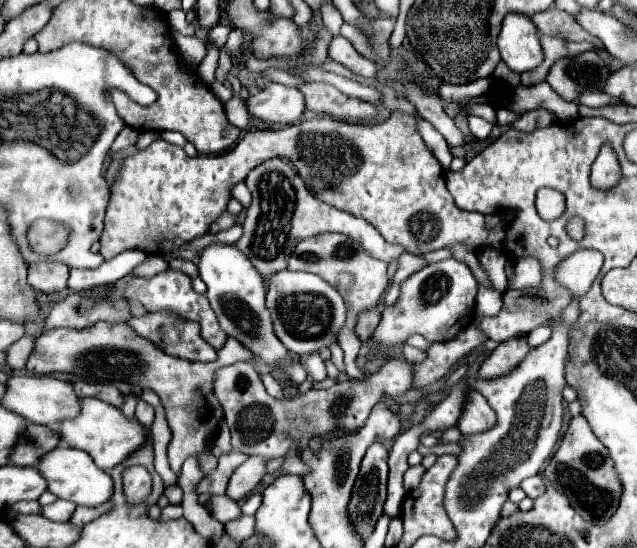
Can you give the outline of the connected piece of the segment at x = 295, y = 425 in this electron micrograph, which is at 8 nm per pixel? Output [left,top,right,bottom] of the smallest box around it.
[215,360,413,460]

